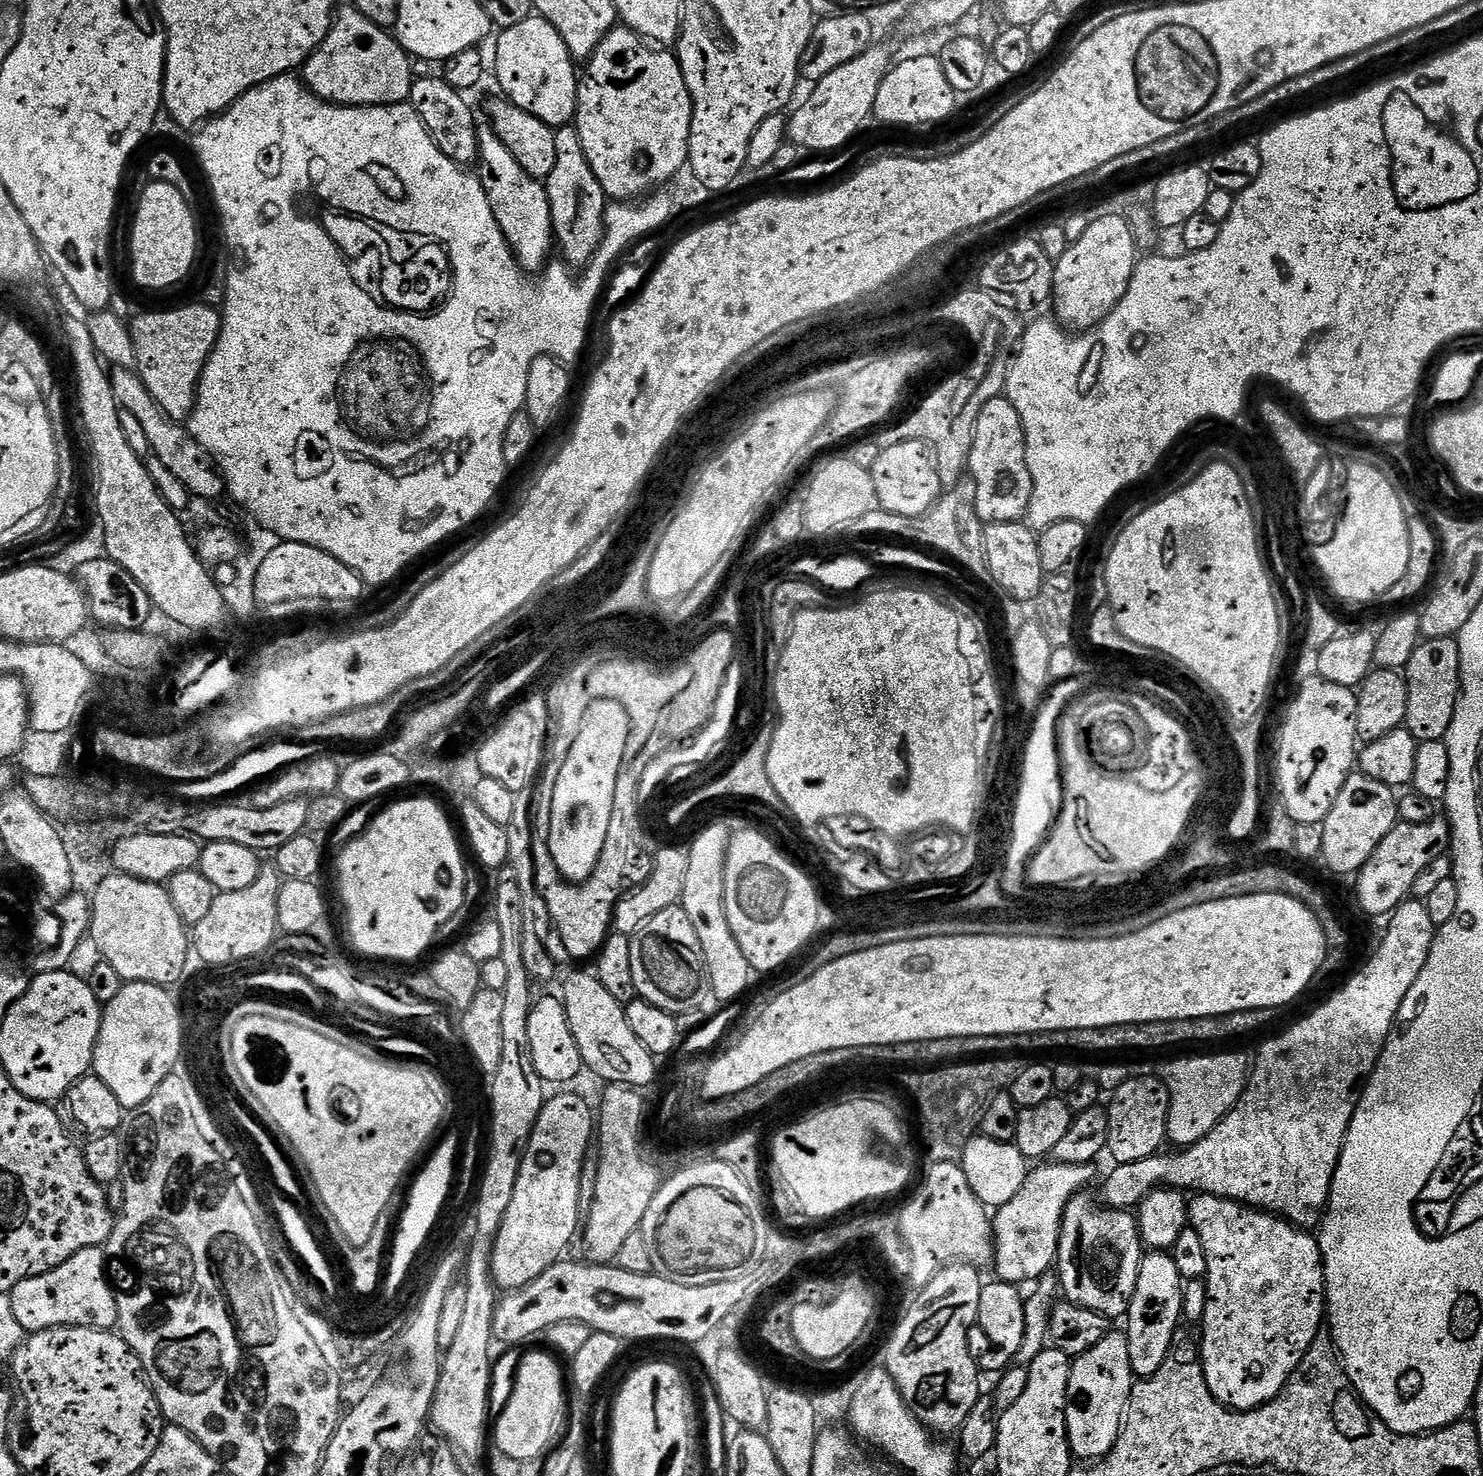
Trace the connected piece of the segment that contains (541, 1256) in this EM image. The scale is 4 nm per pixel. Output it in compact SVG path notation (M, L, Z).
M556 1096L545 1103L544 1109L540 1112L538 1122L532 1131L532 1137L528 1143L528 1149L524 1151L524 1161L518 1170L518 1182L514 1182L514 1198L510 1198L510 1206L506 1209L506 1218L502 1218L502 1230L498 1230L498 1238L494 1242L494 1254L492 1255L492 1279L495 1280L497 1289L511 1290L521 1288L530 1282L534 1282L534 1278L538 1278L538 1274L542 1274L546 1270L550 1270L550 1266L554 1266L565 1255L564 1252L572 1244L572 1239L577 1239L578 1229L582 1224L582 1213L580 1211L580 1179L582 1178L582 1170L584 1169L585 1160L589 1159L588 1143L594 1140L594 1108L587 1104L580 1096Z

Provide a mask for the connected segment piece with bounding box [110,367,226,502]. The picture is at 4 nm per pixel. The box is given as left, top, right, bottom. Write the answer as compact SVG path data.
M113 367L110 375L117 404L123 411L134 414L134 418L138 418L138 423L142 425L142 430L146 434L149 453L153 457L156 455L155 463L164 467L171 479L182 485L192 496L201 496L213 502L219 501L219 496L225 495L226 485L224 475L220 472L215 458L197 442L195 435L189 429L188 432L184 429L183 423L170 419L166 410L162 410L162 406L154 402L139 372L131 367Z

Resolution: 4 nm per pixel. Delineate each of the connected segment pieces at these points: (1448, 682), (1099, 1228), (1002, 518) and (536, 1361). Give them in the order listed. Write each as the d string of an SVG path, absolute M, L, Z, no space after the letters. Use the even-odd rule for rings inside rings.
M1447 636L1421 639L1402 675L1408 681L1408 701L1403 727L1417 742L1443 740L1454 718L1454 706L1460 697L1460 640Z
M1088 1194L1074 1197L1066 1206L1064 1217L1060 1223L1060 1245L1056 1251L1054 1268L1058 1273L1058 1284L1063 1295L1064 1292L1068 1295L1065 1296L1067 1303L1076 1304L1080 1308L1109 1318L1127 1317L1128 1307L1134 1298L1134 1286L1138 1286L1141 1255L1140 1225L1137 1217L1131 1211L1109 1208L1100 1202L1095 1204Z
M999 395L993 400L985 399L980 407L976 429L972 431L972 449L968 455L970 482L976 487L976 513L985 524L1023 521L1032 497L1022 418L1018 418L1018 410L1014 410L1007 395Z
M528 1352L520 1360L512 1397L500 1412L500 1421L494 1424L495 1447L500 1448L502 1454L510 1454L510 1458L541 1458L561 1435L566 1420L566 1376L556 1365L557 1357L552 1356L544 1352Z

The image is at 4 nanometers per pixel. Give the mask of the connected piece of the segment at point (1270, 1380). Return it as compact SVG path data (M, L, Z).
M1196 1194L1188 1200L1188 1223L1194 1230L1198 1230L1198 1238L1202 1238L1202 1247L1206 1250L1206 1266L1209 1273L1220 1272L1220 1280L1207 1281L1208 1297L1202 1327L1204 1327L1204 1341L1199 1341L1200 1362L1204 1365L1204 1377L1210 1394L1219 1404L1234 1412L1249 1412L1268 1404L1284 1388L1294 1373L1296 1367L1304 1360L1306 1350L1321 1335L1320 1324L1326 1320L1326 1301L1324 1299L1324 1259L1320 1253L1320 1241L1311 1231L1297 1228L1287 1220L1273 1216L1270 1212L1262 1212L1259 1208L1249 1208L1247 1204L1240 1204L1236 1200L1227 1200L1217 1196Z

